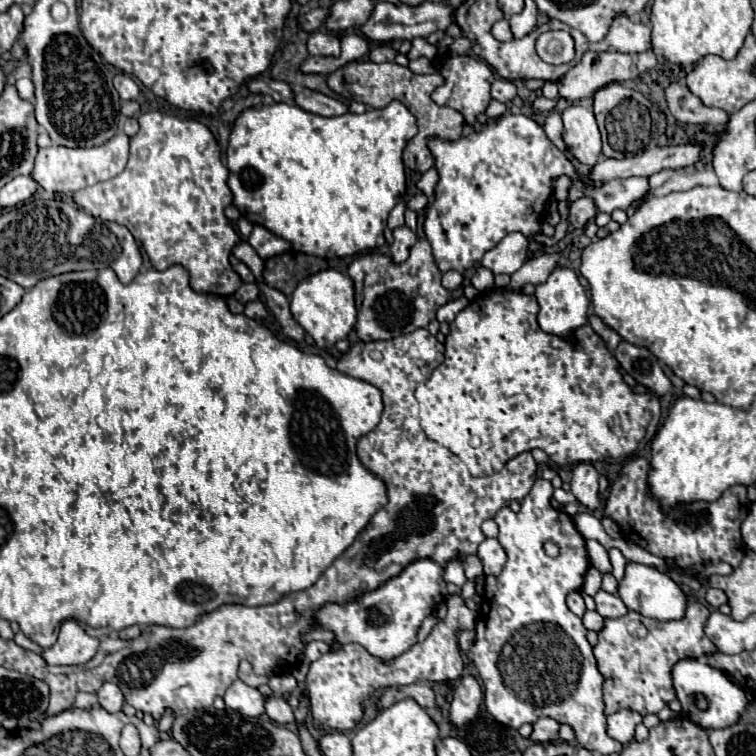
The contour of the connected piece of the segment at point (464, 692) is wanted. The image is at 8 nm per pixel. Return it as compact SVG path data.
M463 676L459 680L459 688L455 688L453 702L449 708L449 722L455 728L461 728L465 722L473 720L479 712L479 704L483 700L483 692L479 682L473 676Z

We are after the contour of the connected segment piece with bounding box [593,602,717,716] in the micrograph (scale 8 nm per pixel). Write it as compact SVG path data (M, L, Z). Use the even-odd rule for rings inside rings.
M691 602L683 620L659 622L645 618L637 612L627 612L623 618L607 618L605 628L599 632L599 642L593 648L595 658L599 660L599 670L605 676L605 714L613 714L621 708L629 708L645 714L659 714L671 700L675 700L675 688L671 680L671 670L675 662L683 658L701 658L713 654L717 648L705 636L703 626L709 618L709 608L697 602ZM629 620L639 620L647 628L645 638L635 638L627 630Z

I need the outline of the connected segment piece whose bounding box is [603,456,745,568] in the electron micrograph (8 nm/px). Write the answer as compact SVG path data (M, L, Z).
M637 456L621 468L617 478L611 482L609 496L603 504L603 518L611 518L621 528L621 534L639 548L659 558L671 558L681 568L689 568L701 562L727 562L733 568L739 566L745 554L745 546L739 532L741 500L737 490L735 488L725 490L721 498L711 504L707 502L679 504L665 516L661 512L661 506L649 492L647 470L649 470L647 456Z

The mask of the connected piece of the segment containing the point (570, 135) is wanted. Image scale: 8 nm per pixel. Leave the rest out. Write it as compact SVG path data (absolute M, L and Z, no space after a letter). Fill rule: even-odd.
M571 104L563 110L563 140L569 152L583 164L595 164L601 158L601 134L593 110Z

